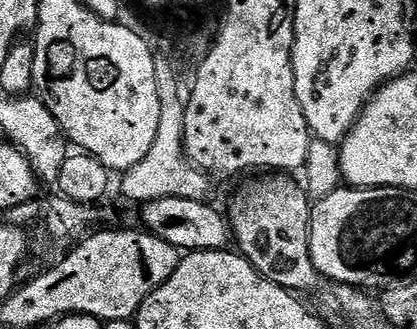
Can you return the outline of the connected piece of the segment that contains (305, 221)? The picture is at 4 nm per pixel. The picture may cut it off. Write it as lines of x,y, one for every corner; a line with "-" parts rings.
281,171
258,177
261,177
258,181
247,182
227,208
227,220
236,248
253,264
255,271
262,273
271,283
290,291
315,288
322,284
323,278
311,259
311,198
308,192
289,178
292,176

